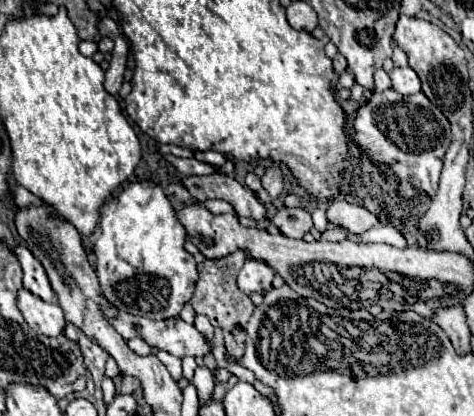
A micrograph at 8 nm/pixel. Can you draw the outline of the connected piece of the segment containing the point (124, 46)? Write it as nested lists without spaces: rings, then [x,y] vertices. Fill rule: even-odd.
[[[120,35],[116,39],[116,47],[112,51],[112,61],[110,61],[110,67],[108,67],[106,79],[104,79],[104,89],[110,95],[118,95],[118,89],[122,87],[122,75],[126,69],[126,55],[128,55],[128,43]]]

